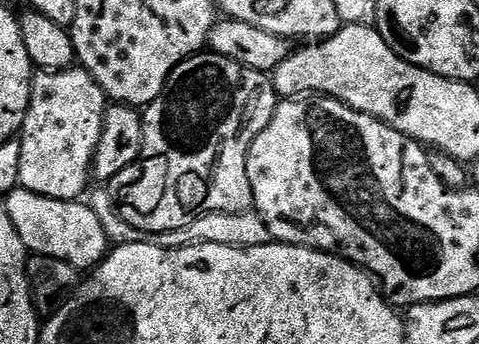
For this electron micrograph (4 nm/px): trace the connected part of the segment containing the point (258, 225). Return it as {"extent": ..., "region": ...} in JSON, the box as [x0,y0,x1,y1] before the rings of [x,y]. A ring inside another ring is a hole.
{"extent":[87,187,272,249],"region":[[[97,187],[90,192],[87,203],[91,206],[94,214],[97,215],[98,221],[103,227],[104,233],[108,240],[114,244],[127,244],[129,242],[152,242],[152,244],[165,247],[166,249],[179,249],[181,246],[199,244],[201,242],[221,243],[227,246],[241,246],[247,248],[249,246],[263,246],[272,242],[271,232],[265,223],[260,219],[258,213],[247,210],[243,213],[206,213],[189,224],[186,228],[175,230],[173,232],[165,232],[152,234],[143,230],[132,227],[125,222],[116,213],[115,206],[111,200],[108,190],[103,187]]]}

